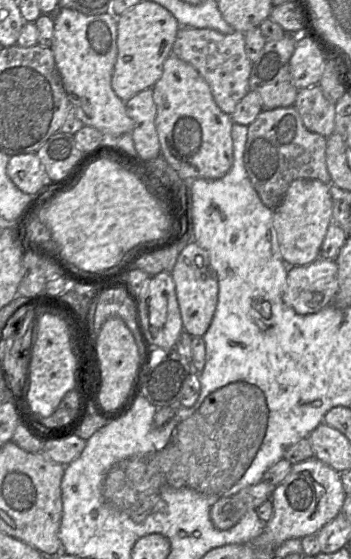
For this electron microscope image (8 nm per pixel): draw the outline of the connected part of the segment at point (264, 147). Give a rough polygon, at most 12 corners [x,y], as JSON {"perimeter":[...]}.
{"perimeter":[[295,106],[248,126],[244,165],[275,209],[296,179],[331,185],[327,139]]}

